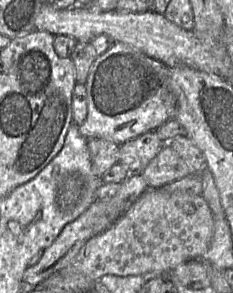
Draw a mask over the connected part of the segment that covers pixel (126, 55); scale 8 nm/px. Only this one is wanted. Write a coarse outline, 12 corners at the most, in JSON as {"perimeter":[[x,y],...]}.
{"perimeter":[[115,42],[91,65],[86,138],[174,118],[170,67]]}

